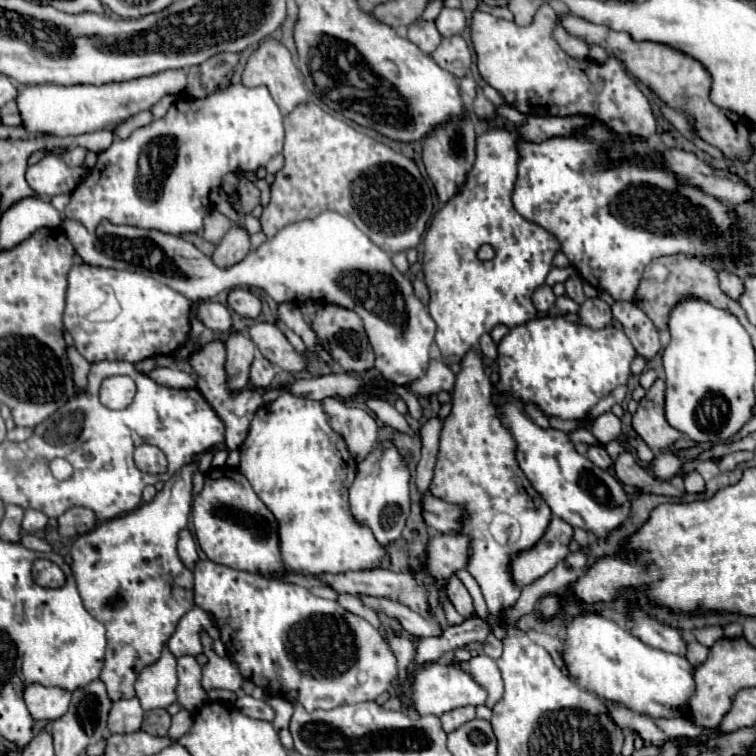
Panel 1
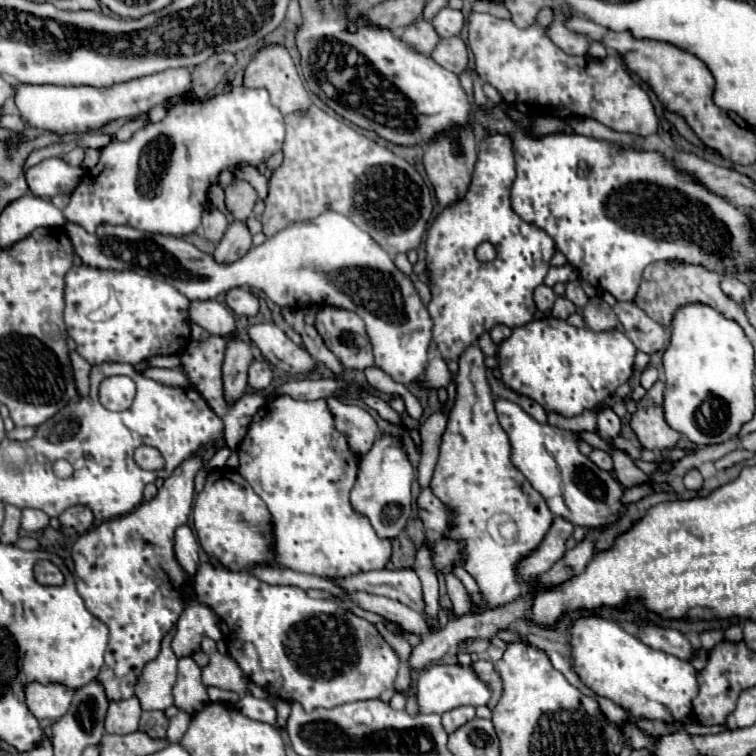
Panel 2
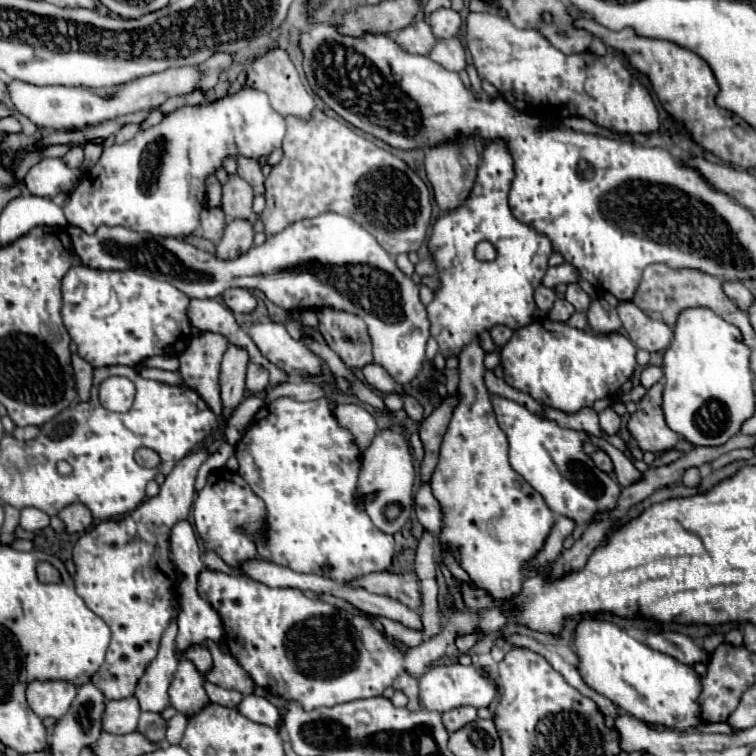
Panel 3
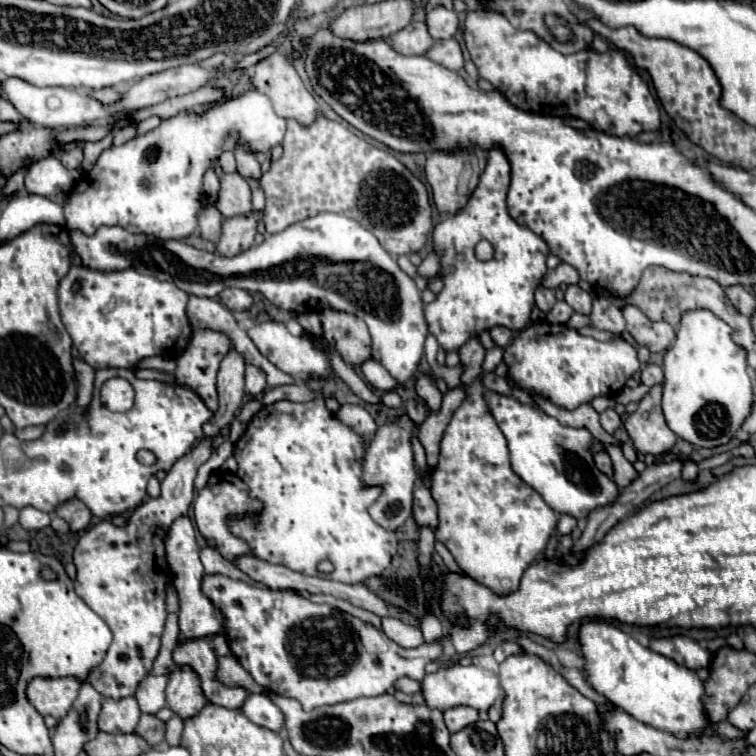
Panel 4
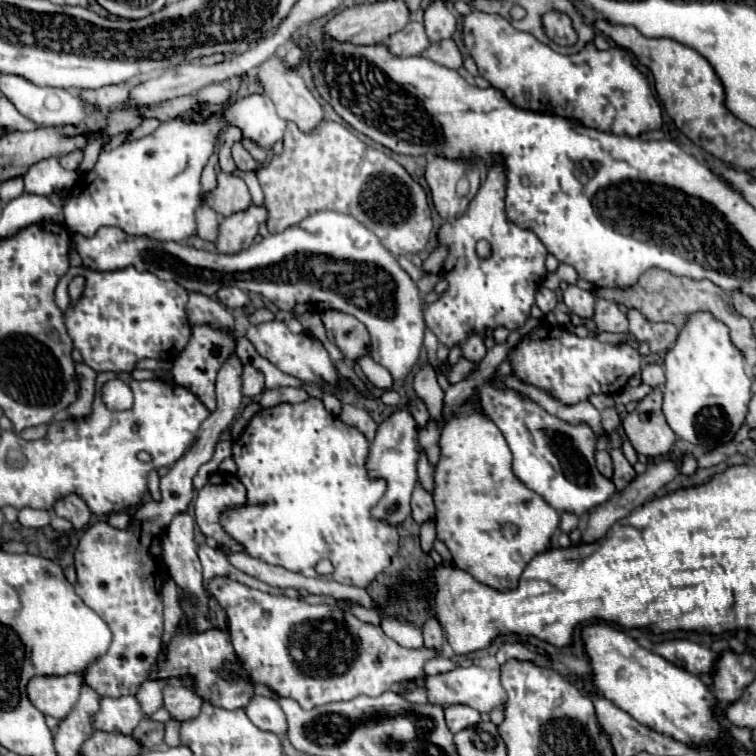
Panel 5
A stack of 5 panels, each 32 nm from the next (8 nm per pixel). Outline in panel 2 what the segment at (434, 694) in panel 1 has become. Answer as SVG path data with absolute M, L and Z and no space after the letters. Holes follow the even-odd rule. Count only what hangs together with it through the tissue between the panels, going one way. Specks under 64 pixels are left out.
M432 664L430 668L424 668L418 674L418 704L420 704L420 712L436 712L436 714L444 714L448 710L454 710L458 706L486 706L492 690L488 688L488 684L484 684L474 668L470 666L462 666L462 664Z

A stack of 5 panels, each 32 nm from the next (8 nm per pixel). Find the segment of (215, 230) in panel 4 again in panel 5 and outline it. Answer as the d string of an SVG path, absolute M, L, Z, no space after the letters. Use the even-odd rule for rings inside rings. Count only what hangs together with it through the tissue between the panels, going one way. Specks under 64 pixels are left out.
M202 204L196 210L196 234L202 240L208 240L208 242L216 240L216 236L218 236L218 222L220 222L220 216L212 208L208 208L206 204Z

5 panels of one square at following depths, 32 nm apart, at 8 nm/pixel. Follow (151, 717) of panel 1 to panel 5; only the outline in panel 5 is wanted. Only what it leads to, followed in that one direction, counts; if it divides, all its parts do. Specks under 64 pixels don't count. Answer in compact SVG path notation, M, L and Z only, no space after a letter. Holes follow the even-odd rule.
M144 716L142 722L134 728L132 738L144 748L158 748L164 742L164 724L152 722L148 716Z

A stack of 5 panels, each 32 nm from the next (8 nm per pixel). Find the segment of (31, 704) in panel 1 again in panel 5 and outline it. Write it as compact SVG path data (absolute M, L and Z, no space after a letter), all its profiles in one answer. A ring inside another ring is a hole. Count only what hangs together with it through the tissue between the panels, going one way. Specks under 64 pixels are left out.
M80 674L34 676L28 682L28 698L42 714L64 720L80 696L82 680Z

